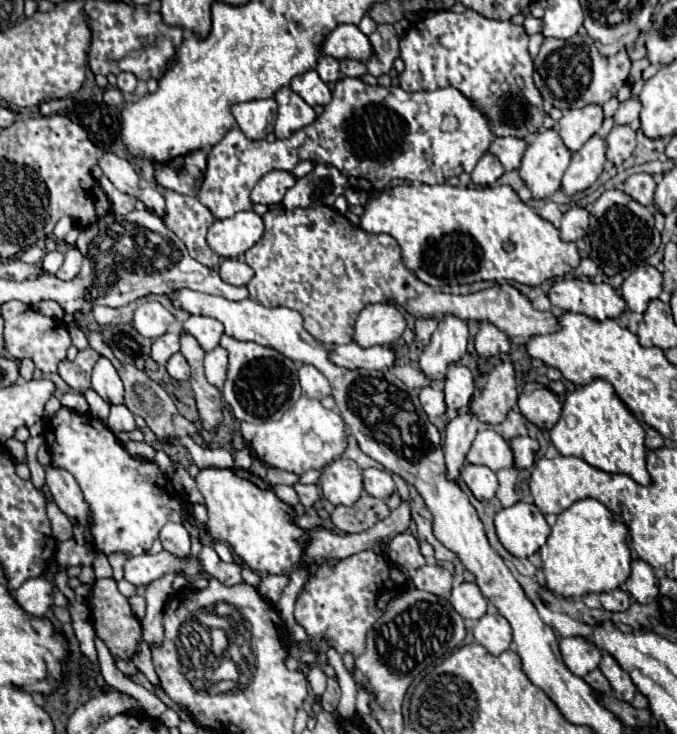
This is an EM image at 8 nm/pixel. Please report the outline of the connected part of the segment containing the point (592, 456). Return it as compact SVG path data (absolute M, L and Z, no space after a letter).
M594 380L586 386L576 386L574 390L566 392L562 402L562 416L548 430L548 434L552 444L564 456L584 458L588 464L604 472L622 472L640 484L650 484L646 470L644 428L606 380Z

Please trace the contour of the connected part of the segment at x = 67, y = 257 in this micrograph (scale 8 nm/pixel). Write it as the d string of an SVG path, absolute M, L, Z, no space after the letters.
M68 248L66 254L64 254L64 264L56 272L56 276L62 278L62 280L72 280L80 272L80 266L82 266L82 254L80 254L80 250L78 248Z

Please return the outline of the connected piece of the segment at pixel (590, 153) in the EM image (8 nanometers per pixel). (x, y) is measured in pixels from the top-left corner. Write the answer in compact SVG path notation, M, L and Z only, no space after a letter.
M594 134L578 152L572 154L572 162L562 178L562 190L572 196L586 190L602 174L606 164L606 140Z

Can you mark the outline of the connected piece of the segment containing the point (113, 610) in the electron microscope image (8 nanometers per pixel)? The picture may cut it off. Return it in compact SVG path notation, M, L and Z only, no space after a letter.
M114 578L96 580L96 582L94 582L90 606L92 606L94 630L96 630L96 634L106 642L106 646L110 648L110 652L112 652L114 656L124 658L124 660L132 658L132 654L136 652L138 640L142 638L142 626L140 626L140 620L132 614L126 596L122 596L122 594L118 592Z

